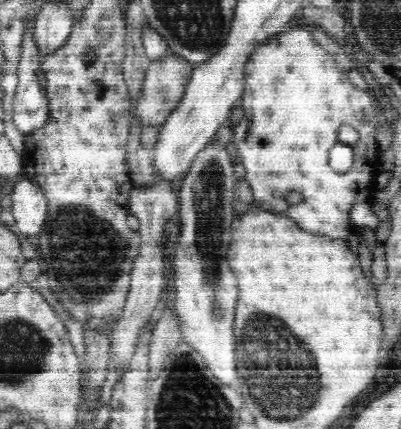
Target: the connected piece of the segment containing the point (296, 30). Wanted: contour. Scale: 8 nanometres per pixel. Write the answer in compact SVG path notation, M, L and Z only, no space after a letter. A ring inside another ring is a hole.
M304 26L291 27L275 34L260 44L245 62L244 90L240 98L244 115L238 125L232 126L233 144L238 152L236 159L246 169L244 180L253 195L254 206L294 220L302 230L324 236L328 240L348 242L348 238L359 236L361 242L367 242L364 235L375 231L354 226L350 210L362 202L374 204L383 192L376 182L376 178L380 176L378 173L383 171L383 150L375 137L380 132L380 124L376 120L373 96L354 86L347 74L336 74L334 56L318 45L315 36L304 30ZM364 115L371 117L370 124L363 121ZM342 126L352 126L358 132L358 141L354 144L354 164L348 172L336 172L328 162L328 152L340 142L338 132ZM291 191L302 194L302 202L287 203L283 195Z

